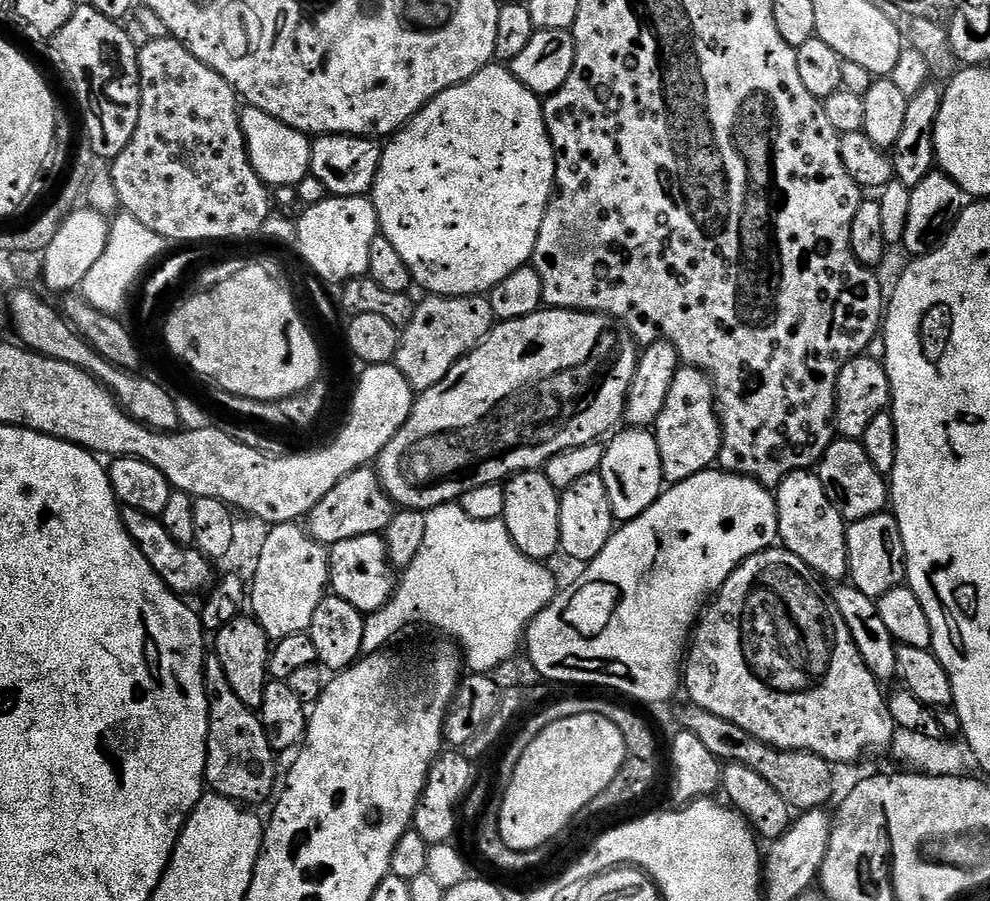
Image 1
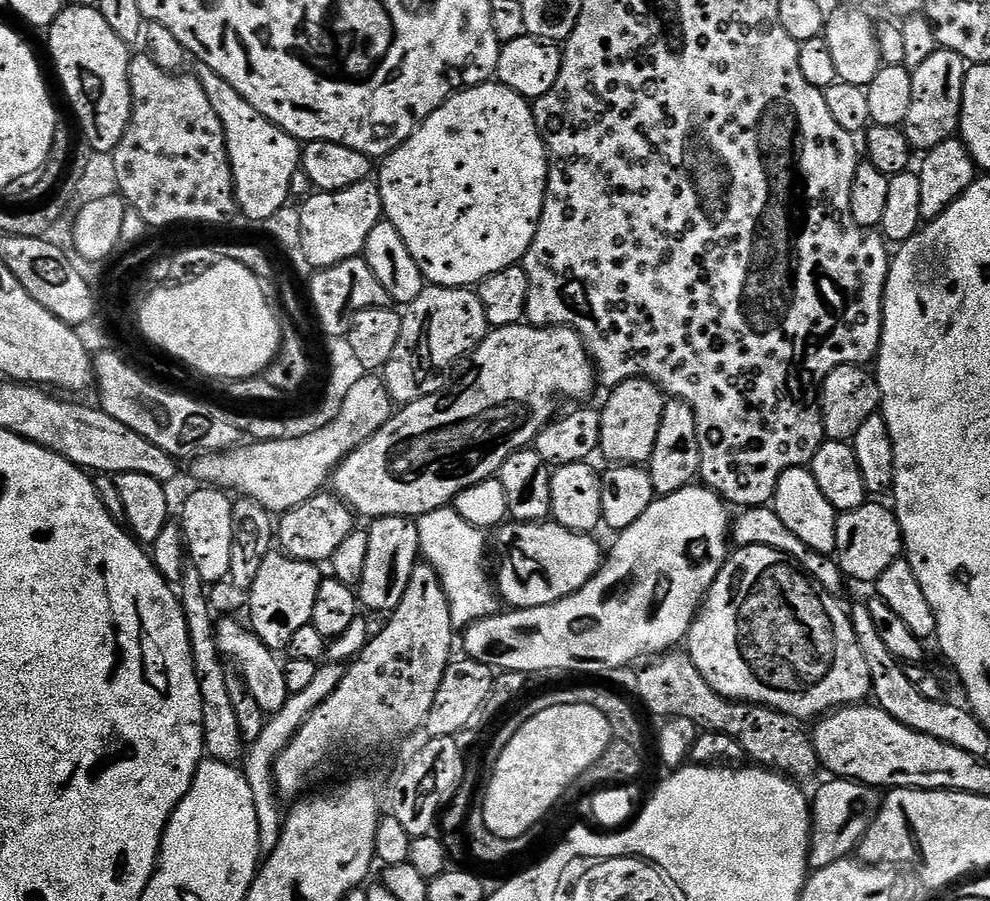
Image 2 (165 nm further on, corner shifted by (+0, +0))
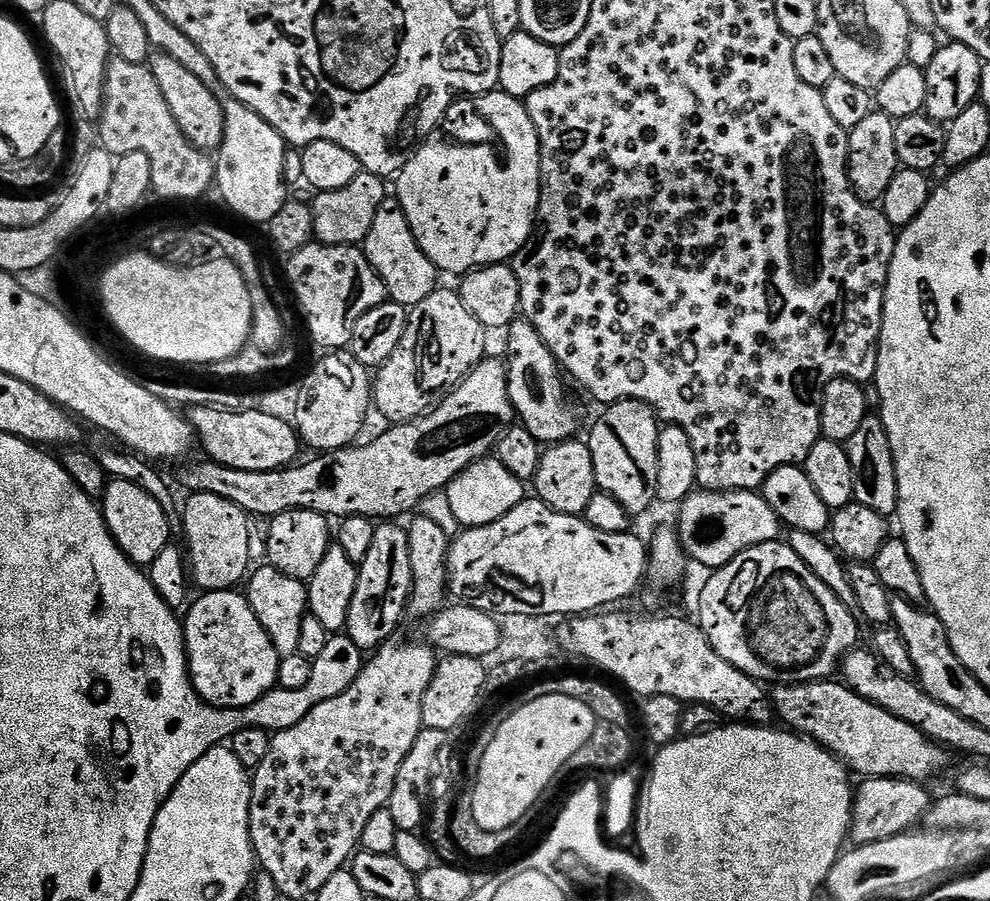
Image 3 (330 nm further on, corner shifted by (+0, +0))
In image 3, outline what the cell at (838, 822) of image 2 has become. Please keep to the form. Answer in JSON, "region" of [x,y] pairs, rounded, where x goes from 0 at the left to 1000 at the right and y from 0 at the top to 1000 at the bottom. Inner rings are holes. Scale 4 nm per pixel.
{"region":[[[877,863],[861,885],[861,917],[859,932],[868,939],[879,935],[891,935],[895,930],[910,927],[934,909],[939,896],[937,879],[932,869],[912,863]]]}

